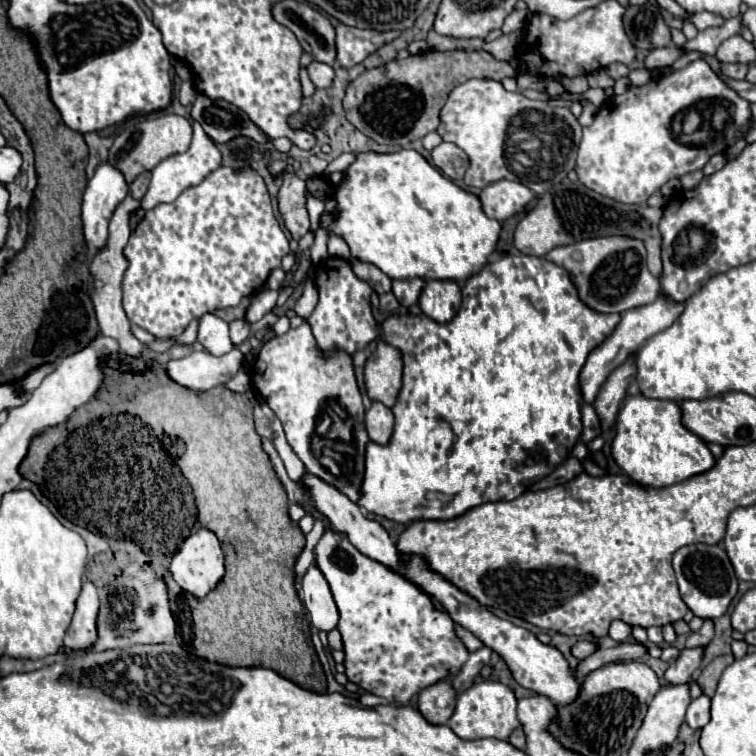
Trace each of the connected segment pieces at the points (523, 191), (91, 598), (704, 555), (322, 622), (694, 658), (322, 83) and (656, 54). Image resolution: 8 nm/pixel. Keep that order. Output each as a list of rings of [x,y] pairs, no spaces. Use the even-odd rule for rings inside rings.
[[[502,179],[484,187],[478,197],[482,201],[484,213],[490,219],[504,221],[514,213],[518,213],[526,203],[530,203],[534,199],[534,193],[518,181]]]
[[[84,579],[72,623],[64,637],[64,647],[88,653],[96,641],[96,615],[98,615],[98,589],[92,581]]]
[[[698,543],[698,545],[688,545],[678,549],[674,555],[674,571],[676,571],[682,601],[700,619],[722,617],[738,593],[738,577],[732,569],[732,563],[724,547],[720,545]]]
[[[312,563],[308,567],[308,571],[302,579],[302,601],[304,601],[306,609],[310,611],[310,619],[316,629],[330,631],[336,627],[338,609],[332,599],[328,581],[316,563]]]
[[[684,649],[680,657],[666,669],[664,673],[664,683],[668,685],[684,685],[690,681],[692,673],[700,667],[704,657],[704,649]]]
[[[312,61],[308,65],[308,75],[312,79],[312,83],[320,89],[328,87],[334,79],[334,69],[328,65],[328,63],[320,63],[320,61]]]
[[[676,45],[664,47],[664,49],[652,49],[644,59],[644,69],[656,71],[662,67],[670,67],[680,55],[682,55],[682,51]]]

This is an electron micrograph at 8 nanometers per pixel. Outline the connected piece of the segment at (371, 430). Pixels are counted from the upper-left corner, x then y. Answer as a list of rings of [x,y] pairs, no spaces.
[[[374,401],[372,407],[366,411],[366,431],[368,437],[376,443],[388,443],[394,427],[394,415],[392,409],[388,409],[384,403]]]

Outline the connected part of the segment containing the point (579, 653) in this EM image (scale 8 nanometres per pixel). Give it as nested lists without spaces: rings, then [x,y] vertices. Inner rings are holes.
[[[578,641],[574,647],[572,647],[572,655],[576,659],[584,659],[588,657],[592,651],[596,651],[596,645],[592,641]]]

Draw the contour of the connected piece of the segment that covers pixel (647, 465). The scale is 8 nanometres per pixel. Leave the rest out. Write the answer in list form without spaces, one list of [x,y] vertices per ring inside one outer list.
[[[642,393],[628,395],[616,419],[612,457],[636,483],[648,487],[668,487],[714,465],[714,455],[706,443],[690,433],[680,421],[680,407],[668,399],[648,399]]]

